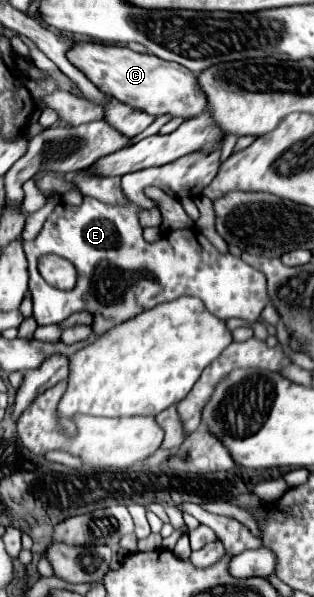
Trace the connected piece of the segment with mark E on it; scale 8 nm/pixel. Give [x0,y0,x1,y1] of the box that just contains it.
[24,151,270,337]

